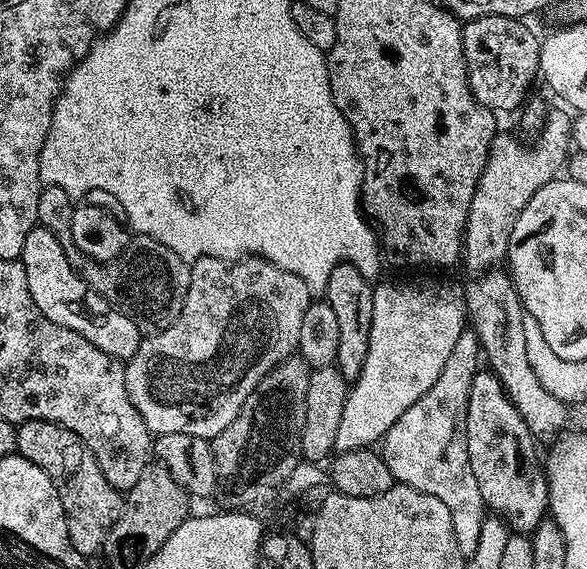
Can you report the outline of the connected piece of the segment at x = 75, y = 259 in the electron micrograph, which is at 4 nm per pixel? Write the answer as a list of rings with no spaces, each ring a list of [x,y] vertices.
[[[48,184],[40,187],[37,198],[38,227],[49,230],[57,242],[61,242],[61,250],[65,250],[65,258],[69,258],[69,266],[97,294],[101,294],[121,314],[125,314],[137,326],[144,337],[155,336],[164,332],[181,314],[181,306],[185,306],[185,294],[189,290],[191,264],[180,258],[169,246],[157,242],[148,236],[136,235],[128,243],[126,250],[117,258],[102,262],[89,258],[77,250],[71,233],[72,197],[61,190],[61,186]]]

